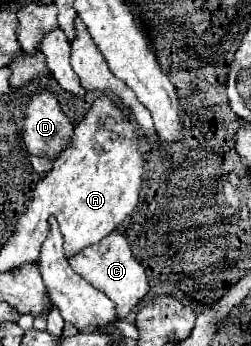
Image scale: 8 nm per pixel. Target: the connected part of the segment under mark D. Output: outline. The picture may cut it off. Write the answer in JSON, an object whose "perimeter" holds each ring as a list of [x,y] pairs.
{"perimeter":[[[40,89],[24,107],[24,145],[38,157],[56,159],[68,145],[74,125],[60,111],[54,93]]]}

